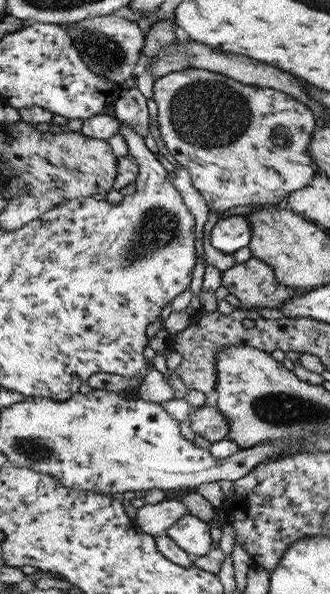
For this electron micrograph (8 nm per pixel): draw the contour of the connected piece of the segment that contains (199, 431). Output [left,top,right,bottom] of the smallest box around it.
[188,404,230,443]

